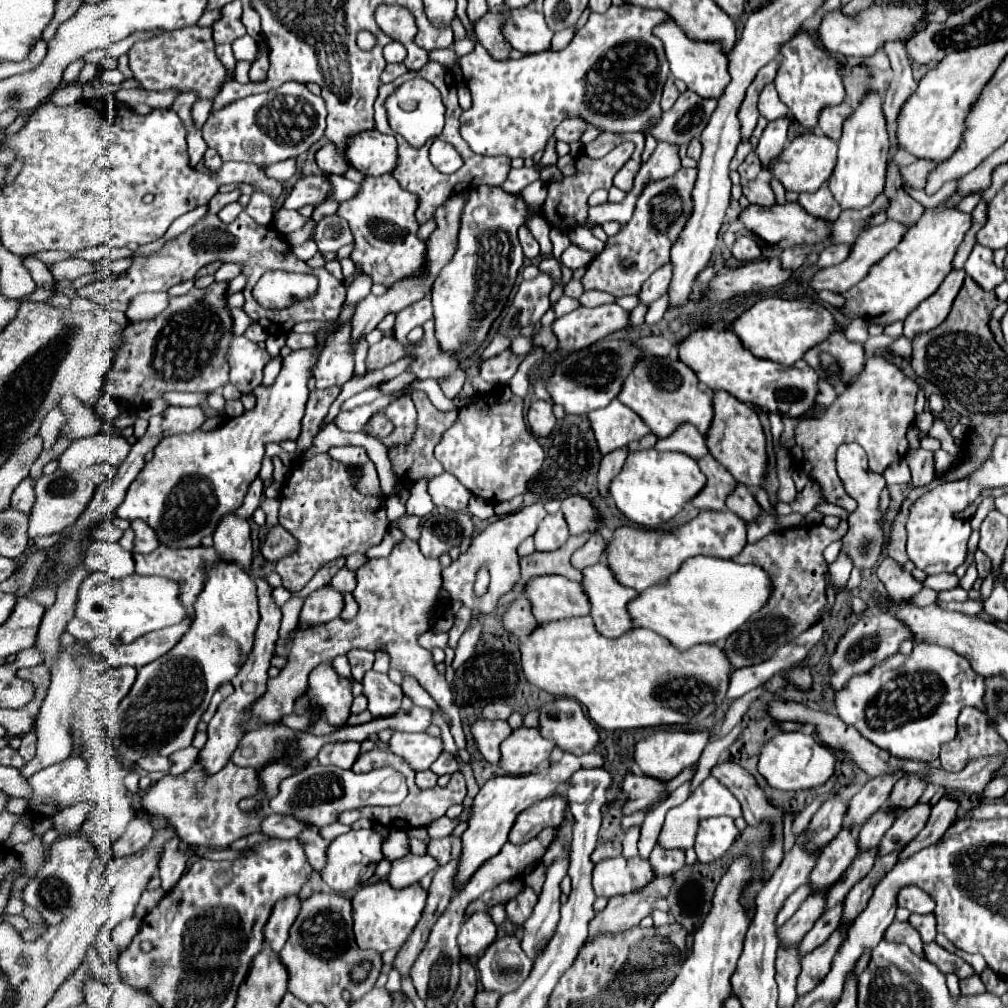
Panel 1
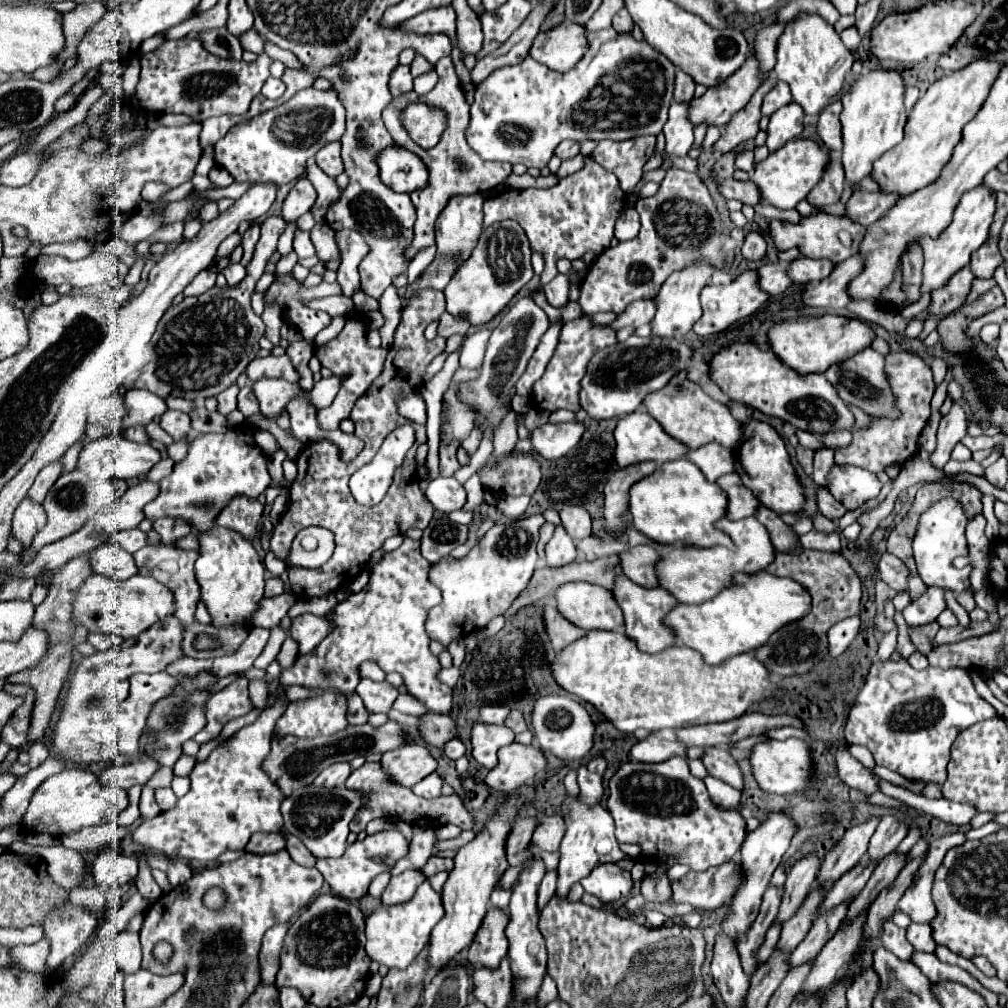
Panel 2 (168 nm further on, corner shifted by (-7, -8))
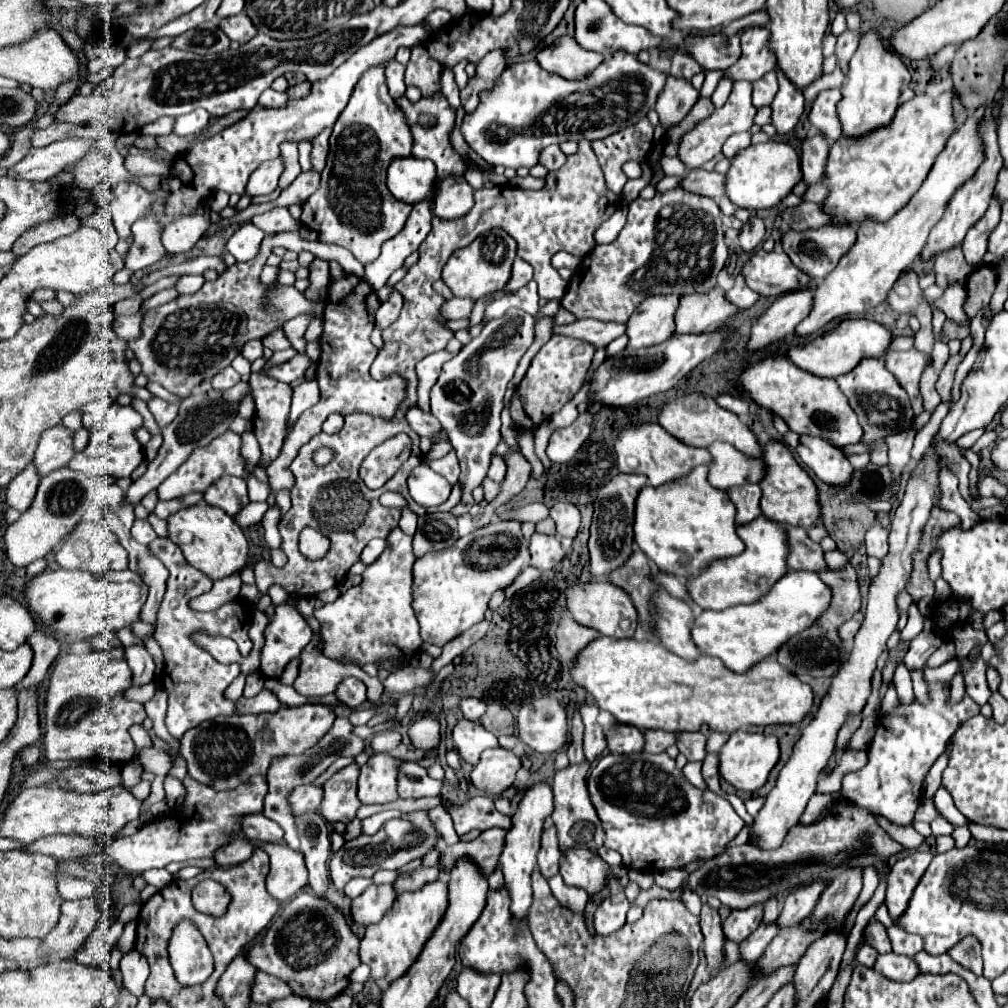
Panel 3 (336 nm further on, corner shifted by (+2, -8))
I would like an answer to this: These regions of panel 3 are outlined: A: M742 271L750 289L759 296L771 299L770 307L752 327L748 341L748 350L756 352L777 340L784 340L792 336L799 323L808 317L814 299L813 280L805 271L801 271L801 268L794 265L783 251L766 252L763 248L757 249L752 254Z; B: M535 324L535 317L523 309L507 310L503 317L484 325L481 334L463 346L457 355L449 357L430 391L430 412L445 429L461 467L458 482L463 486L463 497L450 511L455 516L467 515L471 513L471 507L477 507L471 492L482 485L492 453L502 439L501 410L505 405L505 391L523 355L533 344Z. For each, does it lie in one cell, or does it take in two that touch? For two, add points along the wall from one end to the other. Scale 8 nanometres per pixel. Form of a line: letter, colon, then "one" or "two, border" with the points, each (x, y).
A: two, border (812, 285), (810, 284), (797, 290), (790, 290), (771, 299)
B: one

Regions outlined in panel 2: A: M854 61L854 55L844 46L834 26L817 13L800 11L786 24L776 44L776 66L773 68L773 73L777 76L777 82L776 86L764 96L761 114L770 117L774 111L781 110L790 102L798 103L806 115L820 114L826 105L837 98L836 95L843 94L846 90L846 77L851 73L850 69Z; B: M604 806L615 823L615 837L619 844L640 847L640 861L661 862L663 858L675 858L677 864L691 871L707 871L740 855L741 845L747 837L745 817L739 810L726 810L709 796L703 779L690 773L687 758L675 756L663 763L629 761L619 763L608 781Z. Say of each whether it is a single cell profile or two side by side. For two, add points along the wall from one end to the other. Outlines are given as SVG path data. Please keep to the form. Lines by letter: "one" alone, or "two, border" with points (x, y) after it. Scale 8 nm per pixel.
A: two, border (777, 80), (780, 79), (789, 86), (793, 101)
B: one

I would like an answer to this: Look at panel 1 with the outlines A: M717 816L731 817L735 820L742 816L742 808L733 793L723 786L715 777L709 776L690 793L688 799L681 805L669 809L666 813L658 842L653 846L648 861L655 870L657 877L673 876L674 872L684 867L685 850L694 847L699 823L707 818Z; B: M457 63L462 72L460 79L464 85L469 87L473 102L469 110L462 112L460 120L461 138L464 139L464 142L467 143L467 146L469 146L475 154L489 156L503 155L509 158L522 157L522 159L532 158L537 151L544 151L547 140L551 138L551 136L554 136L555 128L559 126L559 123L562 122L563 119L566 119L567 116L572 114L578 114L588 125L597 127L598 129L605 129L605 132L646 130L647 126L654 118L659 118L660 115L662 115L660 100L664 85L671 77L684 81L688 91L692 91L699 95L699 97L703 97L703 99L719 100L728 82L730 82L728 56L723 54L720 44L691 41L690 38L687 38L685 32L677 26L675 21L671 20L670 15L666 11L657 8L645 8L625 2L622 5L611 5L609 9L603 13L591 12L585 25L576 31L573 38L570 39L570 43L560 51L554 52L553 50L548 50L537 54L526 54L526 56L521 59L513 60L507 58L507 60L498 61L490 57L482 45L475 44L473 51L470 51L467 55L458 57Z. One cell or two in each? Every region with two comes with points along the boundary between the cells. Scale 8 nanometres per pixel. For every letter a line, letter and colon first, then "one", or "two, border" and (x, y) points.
A: two, border (657, 842), (663, 847), (681, 847), (684, 850)
B: two, border (670, 20), (659, 23), (652, 32), (662, 42), (671, 76)

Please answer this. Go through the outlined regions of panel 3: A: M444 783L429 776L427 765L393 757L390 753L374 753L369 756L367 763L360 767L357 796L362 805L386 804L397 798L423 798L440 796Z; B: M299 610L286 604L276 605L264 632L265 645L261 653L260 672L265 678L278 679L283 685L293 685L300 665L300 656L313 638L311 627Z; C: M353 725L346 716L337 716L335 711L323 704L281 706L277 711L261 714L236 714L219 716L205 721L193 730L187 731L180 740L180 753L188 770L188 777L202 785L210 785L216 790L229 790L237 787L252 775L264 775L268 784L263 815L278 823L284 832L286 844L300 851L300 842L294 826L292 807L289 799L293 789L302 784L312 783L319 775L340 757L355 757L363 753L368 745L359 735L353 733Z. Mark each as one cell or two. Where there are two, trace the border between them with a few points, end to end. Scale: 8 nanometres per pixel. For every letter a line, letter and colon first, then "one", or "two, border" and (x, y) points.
A: two, border (404, 760), (400, 765), (397, 777), (396, 790), (398, 797)
B: two, border (299, 658), (293, 659), (283, 669), (279, 679)
C: two, border (337, 716), (329, 729), (309, 748), (299, 754), (276, 756), (270, 762), (266, 775)

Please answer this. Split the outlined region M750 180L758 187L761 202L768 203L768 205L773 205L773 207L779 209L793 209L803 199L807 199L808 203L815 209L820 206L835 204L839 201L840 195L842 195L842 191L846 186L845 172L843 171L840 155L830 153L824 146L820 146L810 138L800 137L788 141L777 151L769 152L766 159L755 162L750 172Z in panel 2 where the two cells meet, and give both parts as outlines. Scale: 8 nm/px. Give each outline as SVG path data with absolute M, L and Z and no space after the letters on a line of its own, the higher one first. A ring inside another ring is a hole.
M794 138L777 151L769 152L766 159L755 162L750 172L750 180L758 187L761 202L779 209L793 209L823 179L830 158L830 151L810 138Z
M831 153L830 161L826 164L823 179L818 182L806 199L813 208L829 206L839 201L846 186L845 172L838 153Z

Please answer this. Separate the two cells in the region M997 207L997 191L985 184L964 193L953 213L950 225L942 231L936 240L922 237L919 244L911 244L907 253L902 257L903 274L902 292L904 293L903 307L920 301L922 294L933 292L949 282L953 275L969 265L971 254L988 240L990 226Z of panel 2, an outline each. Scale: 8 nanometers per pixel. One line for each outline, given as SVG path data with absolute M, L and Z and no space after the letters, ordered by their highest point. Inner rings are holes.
M980 184L962 195L954 210L950 225L936 240L928 238L928 236L920 239L919 246L923 249L924 257L922 294L945 286L949 279L953 278L953 275L962 270L962 267L969 265L971 254L988 240L996 207L997 191L985 184Z
M911 244L907 253L902 257L903 268L900 273L903 274L902 292L904 293L903 307L912 305L920 301L922 297L923 280L923 249L919 244Z

